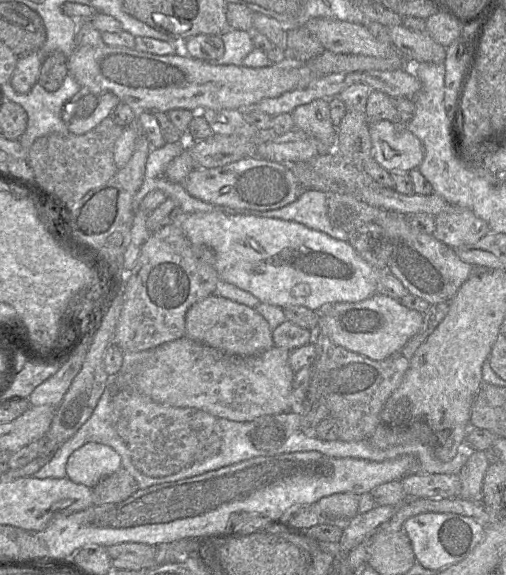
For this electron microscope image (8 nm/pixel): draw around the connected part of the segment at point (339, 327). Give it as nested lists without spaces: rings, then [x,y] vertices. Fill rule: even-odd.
[[[379,293],[359,302],[334,303],[318,312],[317,331],[327,334],[337,346],[378,361],[400,350],[419,331],[424,318],[424,314],[405,307],[399,300]]]

